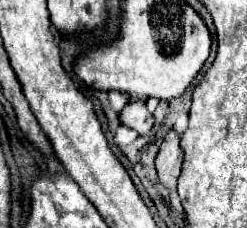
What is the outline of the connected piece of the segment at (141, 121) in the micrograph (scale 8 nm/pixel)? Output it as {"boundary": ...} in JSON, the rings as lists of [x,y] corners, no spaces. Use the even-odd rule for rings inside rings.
{"boundary":[[[129,101],[119,113],[119,119],[121,119],[121,125],[135,129],[139,135],[147,135],[155,121],[143,101]]]}

